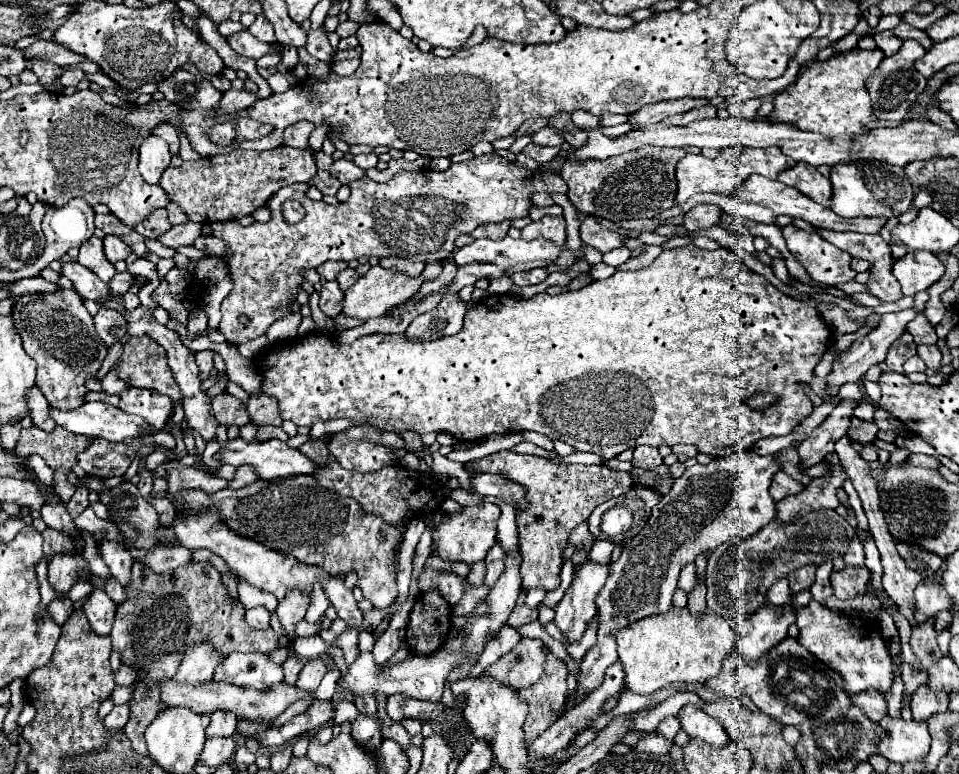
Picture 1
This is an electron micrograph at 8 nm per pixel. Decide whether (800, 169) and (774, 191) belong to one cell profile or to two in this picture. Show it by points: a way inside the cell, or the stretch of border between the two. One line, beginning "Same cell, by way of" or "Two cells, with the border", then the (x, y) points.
Two cells, with the border (777, 179), (787, 186), (796, 188), (817, 204), (829, 207)

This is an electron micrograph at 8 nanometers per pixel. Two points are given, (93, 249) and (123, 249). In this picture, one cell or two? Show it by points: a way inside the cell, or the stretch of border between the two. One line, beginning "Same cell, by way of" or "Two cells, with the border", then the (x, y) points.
Two cells, with the border (102, 240), (104, 244), (104, 255), (107, 257), (107, 260), (109, 260), (109, 262), (112, 262), (114, 264)

